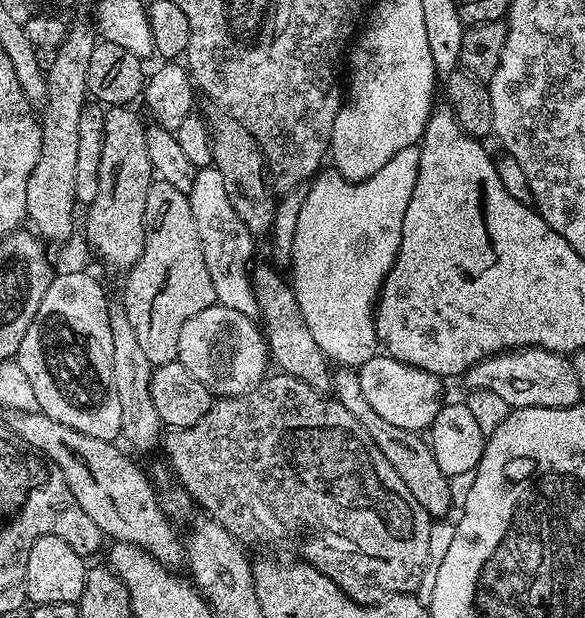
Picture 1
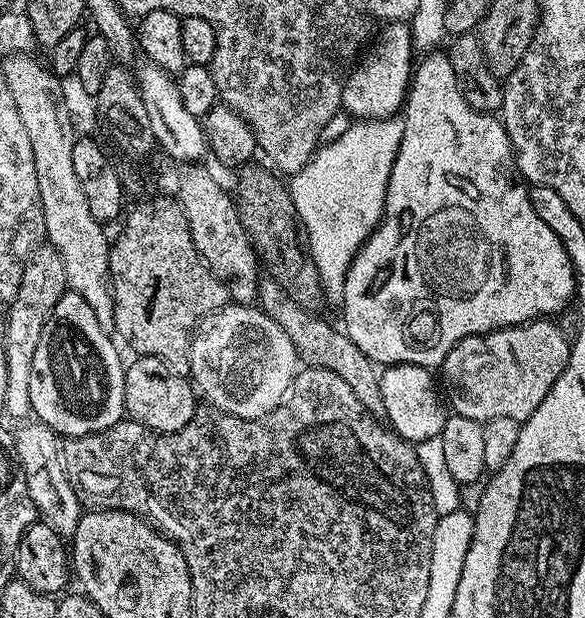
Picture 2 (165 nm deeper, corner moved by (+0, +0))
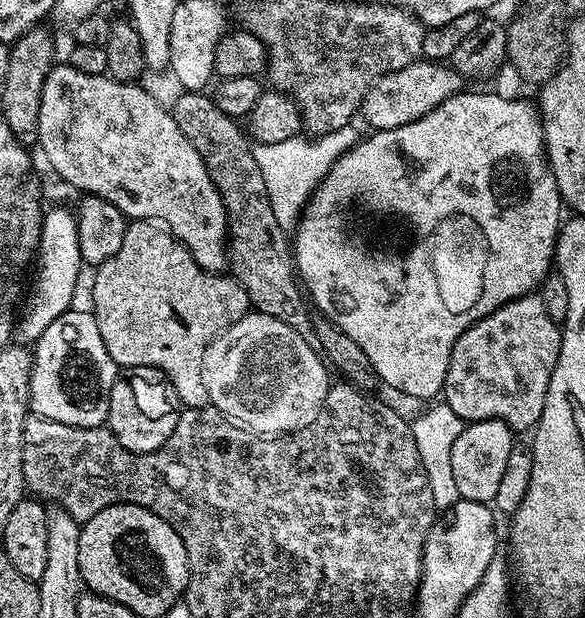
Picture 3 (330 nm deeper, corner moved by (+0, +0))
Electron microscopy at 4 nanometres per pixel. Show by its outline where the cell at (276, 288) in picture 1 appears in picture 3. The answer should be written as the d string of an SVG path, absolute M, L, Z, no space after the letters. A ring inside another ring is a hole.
M60 62L52 67L42 86L42 106L36 136L48 164L81 193L98 196L118 206L129 221L153 220L186 245L203 272L223 273L228 268L228 211L210 178L198 150L182 134L178 122L136 82L115 80L107 74L83 72Z

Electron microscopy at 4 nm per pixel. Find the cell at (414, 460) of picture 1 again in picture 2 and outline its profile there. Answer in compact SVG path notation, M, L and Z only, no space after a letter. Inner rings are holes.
M271 278L261 279L256 291L255 303L261 312L266 313L274 322L278 322L278 326L282 326L282 330L286 330L286 334L290 334L290 342L294 342L297 357L307 367L325 368L332 371L333 374L338 374L338 378L342 378L342 382L346 382L346 386L350 386L350 390L354 390L358 402L362 402L362 406L366 406L366 410L370 410L374 419L381 422L387 421L380 385L381 373L378 371L377 365L373 364L370 358L366 358L366 354L362 354L362 350L358 350L358 346L354 346L354 342L348 337L347 332L341 330L337 325L336 329L334 325L327 324L322 318L323 315L300 308L298 302L294 302L294 298L290 298L290 294L286 294L286 290L282 290L282 286L278 286L278 282L274 282Z

